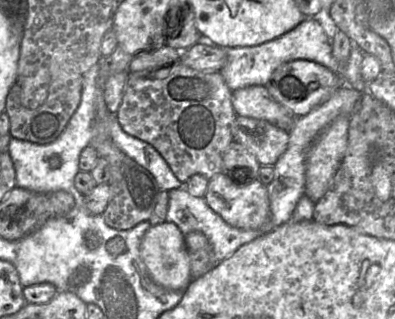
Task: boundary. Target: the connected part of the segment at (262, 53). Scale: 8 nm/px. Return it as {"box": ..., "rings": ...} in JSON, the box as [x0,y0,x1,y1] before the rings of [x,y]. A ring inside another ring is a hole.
{"box":[219,18,367,92],"rings":[[[313,18],[302,21],[282,36],[258,46],[221,48],[226,54],[226,64],[219,73],[232,92],[247,86],[265,86],[280,65],[299,59],[319,63],[339,74],[345,81],[344,86],[350,86],[360,92],[367,90],[367,82],[361,76],[361,63],[365,54],[358,46],[352,46],[347,62],[340,64],[332,55],[331,41],[323,26]]]}

